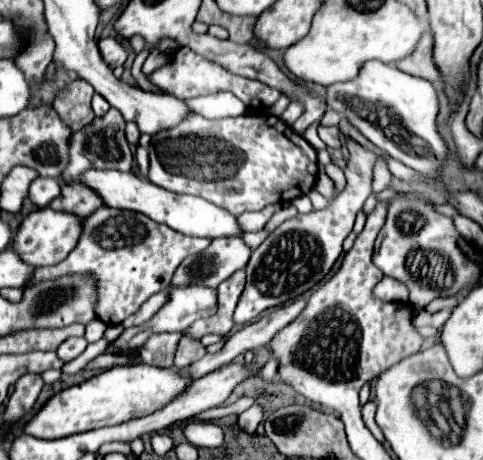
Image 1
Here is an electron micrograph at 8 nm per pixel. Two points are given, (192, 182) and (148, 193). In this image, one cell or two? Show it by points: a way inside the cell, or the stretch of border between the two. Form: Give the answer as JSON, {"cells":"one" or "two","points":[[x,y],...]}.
{"cells":"two","points":[[148,179],[149,182],[171,192],[205,198],[205,200],[209,200],[209,202],[224,208],[227,212],[237,217]]}

